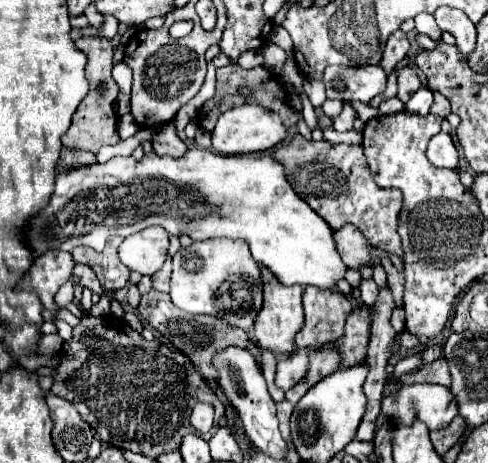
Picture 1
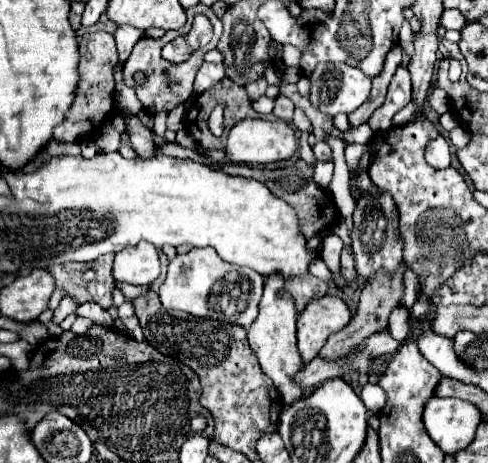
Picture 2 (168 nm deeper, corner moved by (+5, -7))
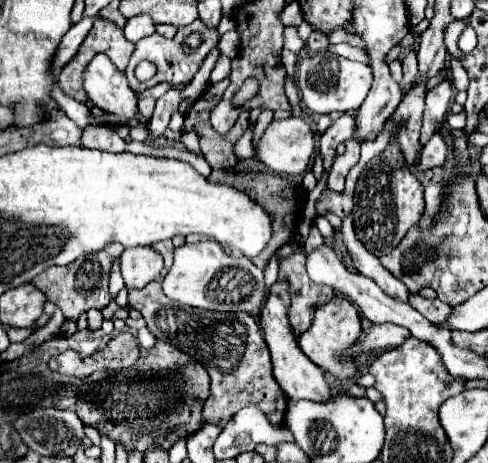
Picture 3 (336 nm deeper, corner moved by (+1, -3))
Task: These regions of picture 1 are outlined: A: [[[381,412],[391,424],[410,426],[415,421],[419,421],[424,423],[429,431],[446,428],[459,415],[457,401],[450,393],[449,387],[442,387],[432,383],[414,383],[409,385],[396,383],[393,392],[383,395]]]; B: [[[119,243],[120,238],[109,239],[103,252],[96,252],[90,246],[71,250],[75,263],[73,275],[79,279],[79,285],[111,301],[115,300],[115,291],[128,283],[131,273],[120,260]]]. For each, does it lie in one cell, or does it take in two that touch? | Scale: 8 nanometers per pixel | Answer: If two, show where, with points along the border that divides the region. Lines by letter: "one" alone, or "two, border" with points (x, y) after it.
A: one
B: two, border (75, 263), (85, 263), (93, 271), (98, 282), (104, 288), (114, 291)

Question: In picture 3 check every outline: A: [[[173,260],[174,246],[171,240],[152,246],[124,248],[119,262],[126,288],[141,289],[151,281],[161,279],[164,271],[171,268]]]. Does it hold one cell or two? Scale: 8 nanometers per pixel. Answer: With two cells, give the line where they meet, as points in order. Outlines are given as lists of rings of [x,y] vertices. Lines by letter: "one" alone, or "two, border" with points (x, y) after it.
A: two, border (151, 246), (163, 258), (164, 270)

